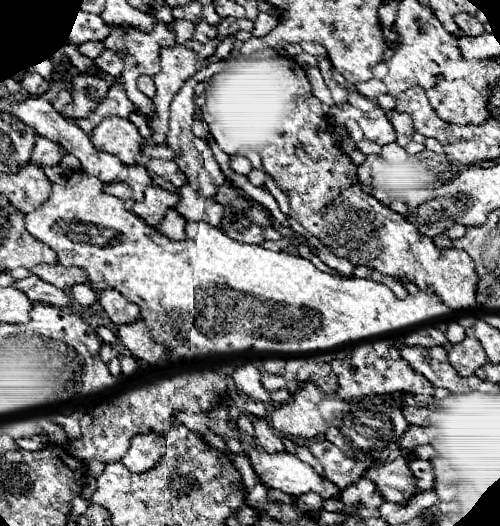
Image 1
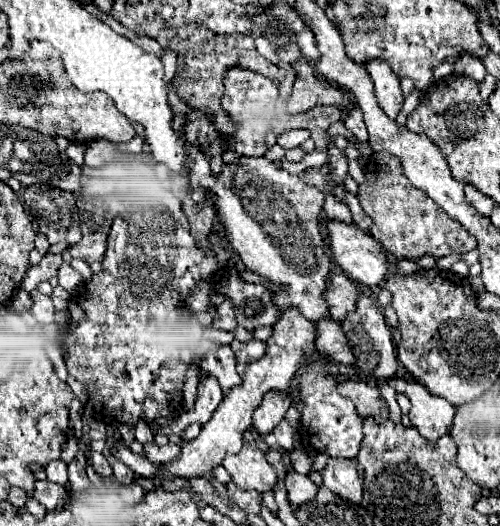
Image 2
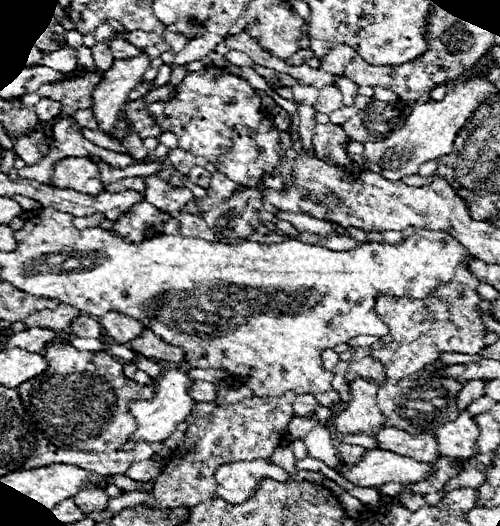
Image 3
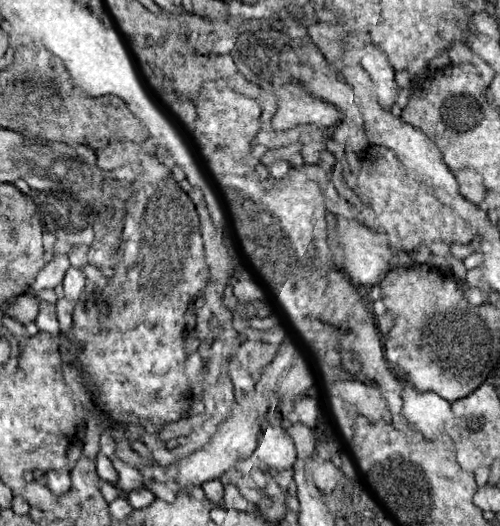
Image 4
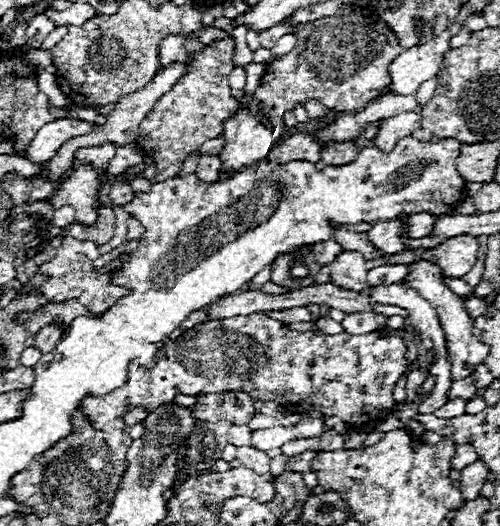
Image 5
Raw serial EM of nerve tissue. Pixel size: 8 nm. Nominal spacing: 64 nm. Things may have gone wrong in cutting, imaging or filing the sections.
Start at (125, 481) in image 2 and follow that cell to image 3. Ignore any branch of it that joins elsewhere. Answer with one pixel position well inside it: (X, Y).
(120, 49)

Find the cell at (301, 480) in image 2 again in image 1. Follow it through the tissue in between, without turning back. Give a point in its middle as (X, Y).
(43, 152)

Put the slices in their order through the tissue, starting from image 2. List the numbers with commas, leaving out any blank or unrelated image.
2, 4, 5, 1, 3

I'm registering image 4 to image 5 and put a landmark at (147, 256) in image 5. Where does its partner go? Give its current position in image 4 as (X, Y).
(246, 183)

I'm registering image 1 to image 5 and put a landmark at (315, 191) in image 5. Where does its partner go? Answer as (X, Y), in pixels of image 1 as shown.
(167, 295)

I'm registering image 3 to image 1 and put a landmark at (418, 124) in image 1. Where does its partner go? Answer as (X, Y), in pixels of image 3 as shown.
(357, 76)

